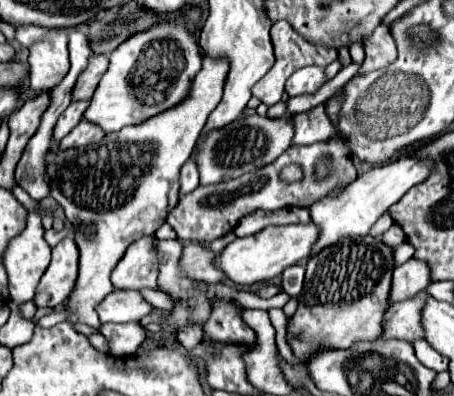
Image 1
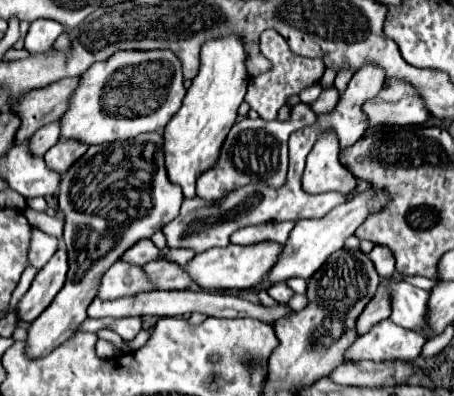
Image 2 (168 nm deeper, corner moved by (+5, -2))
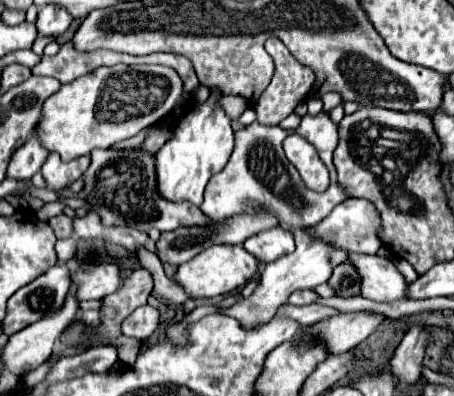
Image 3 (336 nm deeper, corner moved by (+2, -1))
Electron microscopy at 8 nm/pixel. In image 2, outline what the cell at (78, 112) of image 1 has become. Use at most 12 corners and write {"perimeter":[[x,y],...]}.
{"perimeter":[[59,122],[39,128],[29,152],[43,156],[59,142]]}

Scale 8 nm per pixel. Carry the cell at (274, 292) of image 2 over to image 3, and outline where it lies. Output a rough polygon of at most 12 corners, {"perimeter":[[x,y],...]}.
{"perimeter":[[298,289],[288,297],[292,305],[310,305],[318,299],[312,289]]}

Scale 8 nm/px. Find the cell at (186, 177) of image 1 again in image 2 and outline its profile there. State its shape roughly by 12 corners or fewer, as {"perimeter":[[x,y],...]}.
{"perimeter":[[237,36],[209,40],[163,130],[185,198],[213,168],[245,98]]}

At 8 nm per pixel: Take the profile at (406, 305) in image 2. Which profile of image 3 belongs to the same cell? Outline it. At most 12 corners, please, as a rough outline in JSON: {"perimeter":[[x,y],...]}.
{"perimeter":[[348,259],[362,277],[362,297],[408,299],[408,281],[390,259]]}

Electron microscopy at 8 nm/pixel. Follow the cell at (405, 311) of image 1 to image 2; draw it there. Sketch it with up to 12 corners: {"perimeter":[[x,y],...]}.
{"perimeter":[[389,318],[345,352],[345,362],[415,360],[425,338]]}

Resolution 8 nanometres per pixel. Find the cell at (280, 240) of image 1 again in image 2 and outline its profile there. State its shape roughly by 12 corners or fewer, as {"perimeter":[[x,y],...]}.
{"perimeter":[[275,242],[195,254],[185,272],[203,290],[247,290],[275,266]]}

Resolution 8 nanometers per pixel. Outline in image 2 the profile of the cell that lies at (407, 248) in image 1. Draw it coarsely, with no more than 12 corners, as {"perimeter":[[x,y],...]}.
{"perimeter":[[375,246],[369,258],[381,278],[395,274],[393,252],[385,246]]}

